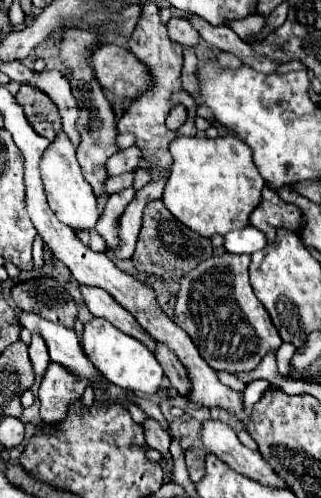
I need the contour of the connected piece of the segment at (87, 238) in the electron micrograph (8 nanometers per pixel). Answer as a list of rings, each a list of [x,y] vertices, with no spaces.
[[[80,230],[80,232],[78,232],[78,238],[80,238],[88,248],[92,248],[94,252],[104,252],[104,250],[106,250],[106,244],[104,244],[104,240],[96,234],[96,230],[92,230],[92,232]]]

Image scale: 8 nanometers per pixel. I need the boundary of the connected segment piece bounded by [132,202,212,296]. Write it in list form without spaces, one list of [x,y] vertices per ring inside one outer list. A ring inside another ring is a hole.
[[[148,202],[144,208],[144,218],[142,218],[142,230],[138,236],[136,252],[132,256],[132,262],[136,270],[156,274],[162,278],[164,286],[170,290],[170,294],[178,294],[180,290],[180,280],[188,274],[188,270],[196,268],[196,264],[208,260],[212,256],[212,244],[208,238],[198,236],[190,228],[184,226],[168,212],[168,208],[162,202]],[[200,238],[200,246],[198,246]]]

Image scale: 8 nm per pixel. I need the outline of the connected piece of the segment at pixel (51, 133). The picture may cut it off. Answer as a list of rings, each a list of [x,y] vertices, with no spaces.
[[[20,86],[18,94],[16,94],[16,102],[22,106],[24,116],[28,120],[28,124],[44,138],[54,140],[56,132],[62,128],[60,122],[60,114],[58,108],[54,106],[52,100],[48,100],[48,96],[32,86]]]

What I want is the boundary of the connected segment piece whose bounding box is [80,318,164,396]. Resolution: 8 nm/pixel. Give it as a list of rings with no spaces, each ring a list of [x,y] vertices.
[[[92,318],[90,322],[86,322],[80,344],[82,344],[84,354],[88,356],[88,360],[112,384],[116,384],[116,386],[120,386],[124,390],[146,394],[146,396],[156,394],[156,390],[160,388],[164,372],[162,372],[162,366],[158,364],[158,360],[154,358],[154,354],[148,348],[144,348],[144,344],[140,344],[136,338],[126,336],[124,332],[114,328],[108,320]]]

